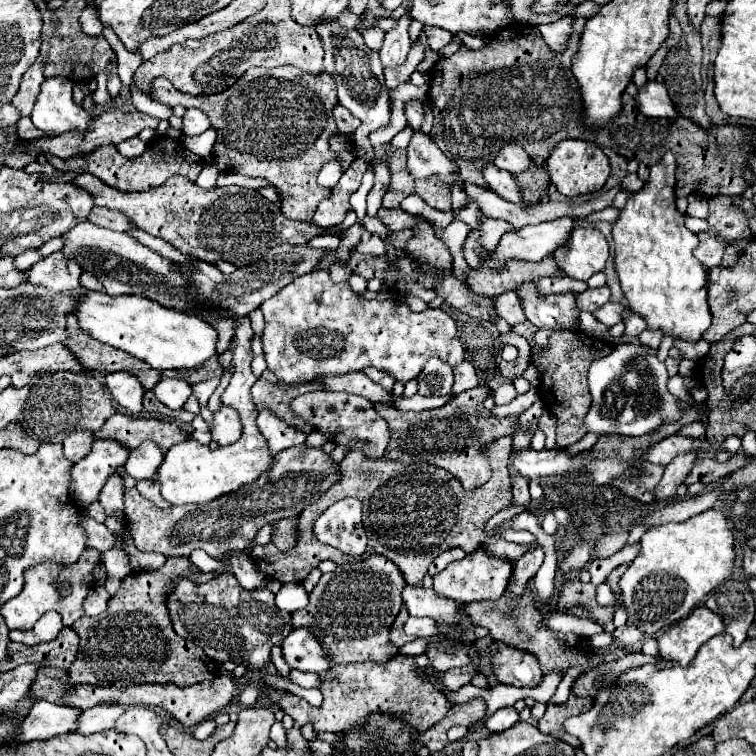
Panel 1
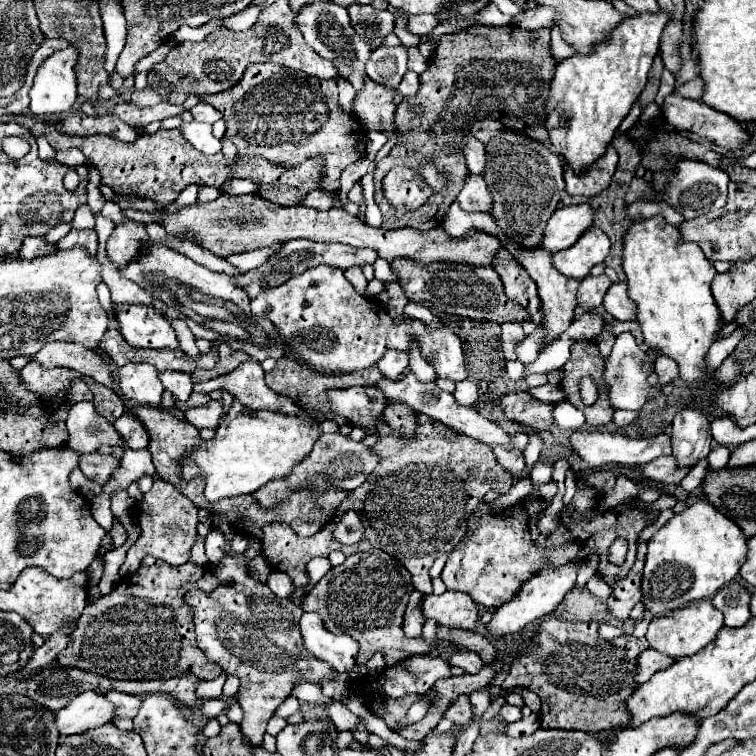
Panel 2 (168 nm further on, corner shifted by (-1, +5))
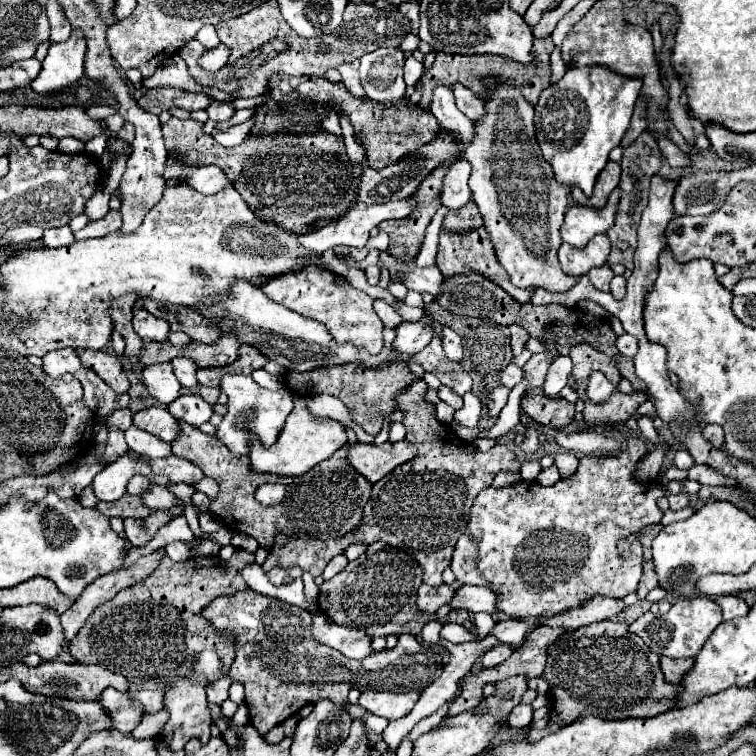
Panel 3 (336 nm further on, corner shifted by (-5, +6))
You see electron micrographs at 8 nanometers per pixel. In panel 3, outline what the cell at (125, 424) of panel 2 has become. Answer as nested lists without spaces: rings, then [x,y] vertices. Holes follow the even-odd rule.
[[[149,407],[149,409],[135,413],[133,425],[137,425],[143,431],[149,431],[155,437],[169,441],[169,443],[175,441],[181,431],[179,421],[165,407]]]

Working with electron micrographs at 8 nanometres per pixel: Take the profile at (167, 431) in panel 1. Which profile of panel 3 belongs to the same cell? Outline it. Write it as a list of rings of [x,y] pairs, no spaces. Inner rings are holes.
[[[181,423],[181,437],[171,443],[173,455],[193,461],[203,475],[219,481],[219,495],[211,501],[209,511],[215,513],[231,531],[247,533],[259,541],[259,547],[271,551],[279,533],[291,539],[341,539],[353,531],[363,517],[363,507],[371,495],[371,481],[357,473],[347,461],[347,447],[341,447],[329,459],[321,461],[309,473],[299,477],[281,477],[269,473],[253,473],[247,457],[233,457],[213,435],[201,433],[197,427]],[[263,483],[285,485],[285,499],[279,505],[265,507],[255,499],[255,489]]]

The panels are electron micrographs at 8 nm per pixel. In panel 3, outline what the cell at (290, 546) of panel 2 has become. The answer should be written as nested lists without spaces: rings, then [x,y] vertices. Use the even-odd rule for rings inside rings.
[[[417,381],[405,393],[397,395],[399,411],[405,415],[407,441],[419,449],[419,457],[393,469],[387,477],[373,483],[371,499],[365,507],[363,521],[353,533],[337,541],[313,541],[313,539],[277,539],[275,553],[269,555],[263,569],[269,571],[273,565],[279,567],[301,567],[313,577],[321,575],[327,563],[345,551],[347,545],[355,541],[387,541],[397,549],[409,551],[419,565],[423,567],[423,583],[439,587],[443,583],[443,569],[451,565],[453,549],[459,539],[459,533],[465,531],[469,509],[485,487],[491,485],[493,477],[501,469],[519,471],[521,461],[505,445],[495,445],[491,451],[481,453],[477,447],[463,443],[449,425],[441,425],[435,417],[435,407],[429,401],[421,401],[421,395],[427,393],[427,383]]]

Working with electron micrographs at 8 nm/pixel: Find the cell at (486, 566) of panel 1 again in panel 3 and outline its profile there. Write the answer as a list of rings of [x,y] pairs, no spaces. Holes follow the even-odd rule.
[[[627,437],[625,443],[625,451],[615,455],[581,457],[577,471],[567,479],[559,479],[551,487],[543,487],[537,481],[519,481],[501,489],[483,489],[471,505],[467,529],[459,537],[453,553],[451,571],[457,575],[457,581],[493,589],[497,593],[499,611],[513,619],[547,619],[581,607],[585,601],[597,595],[621,599],[629,593],[635,593],[643,573],[643,549],[639,541],[635,541],[629,551],[621,555],[617,551],[619,539],[625,539],[631,533],[639,533],[639,529],[645,525],[661,521],[663,511],[657,507],[659,497],[667,497],[669,509],[677,511],[689,505],[689,495],[687,491],[673,495],[657,481],[637,481],[633,475],[635,465],[643,455],[649,453],[649,449],[647,443],[639,437]]]

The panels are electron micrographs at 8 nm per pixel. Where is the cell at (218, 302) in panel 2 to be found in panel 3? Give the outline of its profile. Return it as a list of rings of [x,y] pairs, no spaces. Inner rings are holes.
[[[237,281],[233,285],[233,299],[225,301],[225,305],[213,307],[213,309],[201,309],[207,317],[217,315],[217,317],[227,317],[229,325],[225,325],[225,333],[229,329],[237,329],[241,333],[241,341],[249,345],[257,345],[261,353],[265,353],[269,359],[275,363],[283,365],[287,371],[311,371],[317,367],[333,367],[333,365],[347,365],[347,363],[361,363],[367,369],[381,367],[385,363],[393,361],[403,361],[407,363],[411,355],[401,355],[393,351],[393,339],[395,331],[385,327],[383,331],[383,349],[379,355],[369,355],[363,349],[357,349],[355,345],[349,343],[337,343],[333,335],[327,331],[327,327],[315,319],[301,317],[299,313],[271,301],[261,289],[253,289],[253,285],[245,285],[245,281]]]

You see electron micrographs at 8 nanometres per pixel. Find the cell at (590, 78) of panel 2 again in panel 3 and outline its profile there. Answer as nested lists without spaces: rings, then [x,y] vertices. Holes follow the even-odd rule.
[[[605,67],[567,69],[561,81],[549,85],[535,105],[535,133],[543,159],[553,167],[553,177],[561,185],[579,187],[587,197],[609,153],[617,147],[629,127],[641,81],[621,77]]]

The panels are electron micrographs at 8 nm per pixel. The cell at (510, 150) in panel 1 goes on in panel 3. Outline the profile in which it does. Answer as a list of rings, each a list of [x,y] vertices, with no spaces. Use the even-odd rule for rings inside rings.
[[[455,83],[453,85],[453,93],[455,93],[455,105],[461,113],[465,113],[471,121],[477,121],[485,115],[485,107],[483,107],[483,101],[477,93],[473,93],[471,89],[467,89],[465,85],[461,83]]]

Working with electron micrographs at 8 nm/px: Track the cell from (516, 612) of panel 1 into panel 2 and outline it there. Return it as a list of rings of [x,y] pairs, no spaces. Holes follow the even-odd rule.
[[[551,616],[541,622],[521,656],[511,662],[503,688],[523,686],[541,698],[541,728],[601,734],[603,730],[613,730],[629,722],[625,698],[637,688],[633,680],[635,660],[643,648],[649,648],[649,644],[645,638],[635,636],[619,636],[607,642],[599,638],[597,628],[597,622],[573,624]]]

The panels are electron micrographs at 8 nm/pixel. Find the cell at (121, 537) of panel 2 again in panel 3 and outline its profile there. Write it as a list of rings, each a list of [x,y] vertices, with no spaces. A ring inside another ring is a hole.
[[[155,511],[145,519],[129,517],[129,519],[125,519],[125,535],[133,547],[143,547],[153,539],[157,529],[163,527],[165,523],[169,523],[167,511]]]

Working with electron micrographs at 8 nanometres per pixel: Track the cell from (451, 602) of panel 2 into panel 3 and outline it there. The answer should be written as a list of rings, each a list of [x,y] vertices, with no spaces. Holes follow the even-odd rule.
[[[463,585],[461,589],[457,589],[457,597],[453,597],[451,605],[453,605],[453,609],[461,607],[461,609],[467,609],[471,613],[477,613],[477,611],[483,611],[489,615],[499,613],[497,595],[489,587]]]

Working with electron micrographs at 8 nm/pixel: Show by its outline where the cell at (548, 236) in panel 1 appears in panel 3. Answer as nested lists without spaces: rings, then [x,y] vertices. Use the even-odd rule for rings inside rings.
[[[617,187],[611,193],[605,209],[589,209],[589,207],[581,207],[581,205],[569,207],[565,211],[565,221],[561,225],[563,241],[569,243],[571,247],[583,249],[591,241],[591,237],[595,237],[599,233],[607,233],[615,223],[619,199],[621,199],[621,189]]]

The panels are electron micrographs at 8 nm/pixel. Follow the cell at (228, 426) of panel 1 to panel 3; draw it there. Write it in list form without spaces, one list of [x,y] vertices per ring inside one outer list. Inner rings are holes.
[[[187,393],[187,395],[177,397],[175,401],[171,401],[167,405],[167,409],[173,413],[173,417],[177,417],[179,421],[189,423],[193,427],[207,423],[213,415],[213,407],[209,403],[205,403],[201,397],[197,397],[195,393]]]

